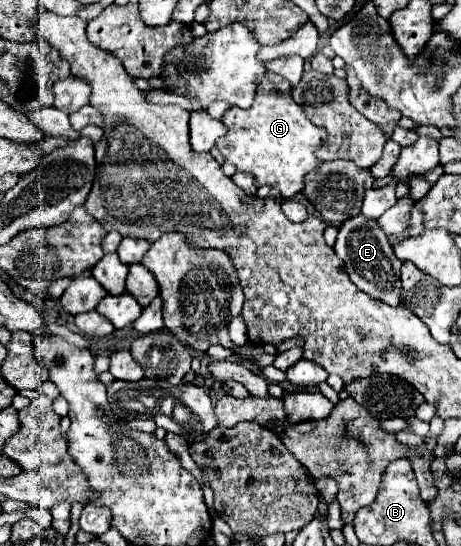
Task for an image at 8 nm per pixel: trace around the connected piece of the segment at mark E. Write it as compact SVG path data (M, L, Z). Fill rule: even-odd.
M364 215L358 217L350 217L350 221L344 221L338 229L338 237L336 237L336 245L334 245L336 255L344 261L346 265L346 273L350 277L350 281L364 293L368 293L370 297L388 303L388 305L400 305L400 269L402 269L402 261L394 255L392 245L388 241L388 237L382 233L382 229L378 229L378 221L376 219L368 219Z

